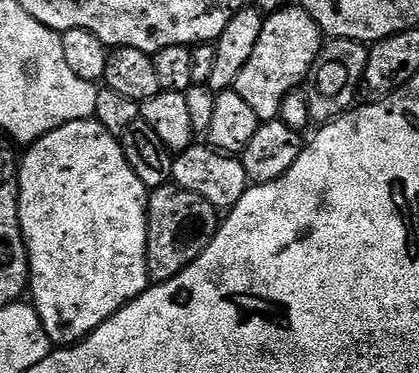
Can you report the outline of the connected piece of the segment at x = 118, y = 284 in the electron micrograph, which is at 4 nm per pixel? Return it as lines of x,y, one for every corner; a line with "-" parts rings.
97,120
76,121
67,123
47,135
43,135
24,150
19,161
21,190
19,191
19,219
25,246
29,252
29,288
28,296
34,311
43,323
43,331
47,331
49,340
57,347
68,347
94,333
109,317
113,317
124,307
130,305
139,294
149,288
149,260
147,259
147,231
149,230
149,199
145,185
131,171
131,163
123,155
120,140
107,131

